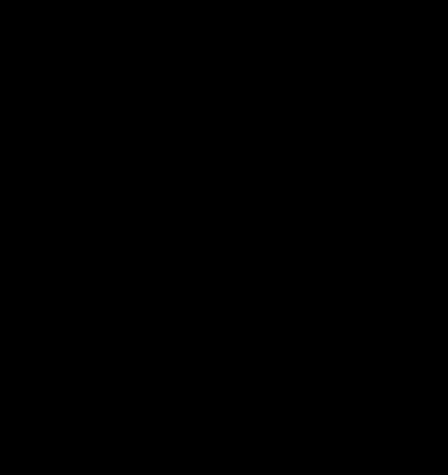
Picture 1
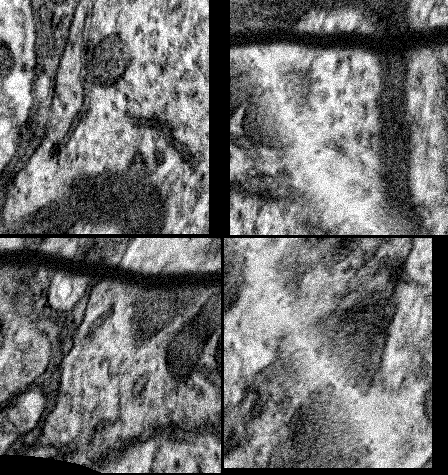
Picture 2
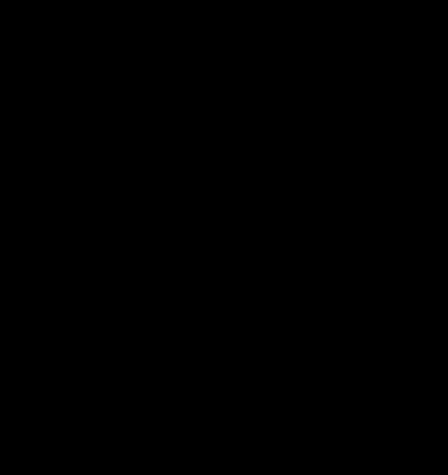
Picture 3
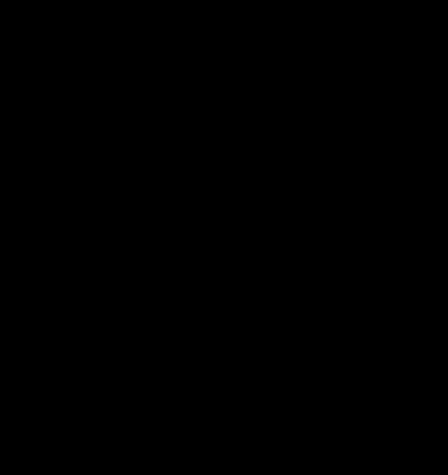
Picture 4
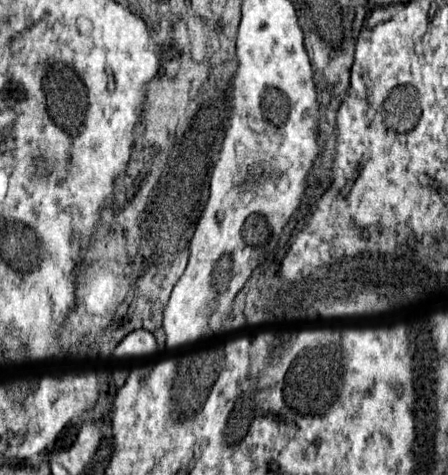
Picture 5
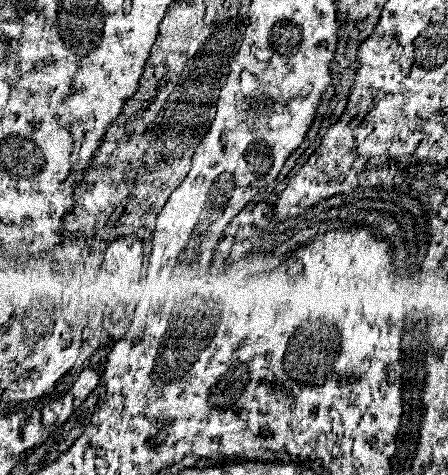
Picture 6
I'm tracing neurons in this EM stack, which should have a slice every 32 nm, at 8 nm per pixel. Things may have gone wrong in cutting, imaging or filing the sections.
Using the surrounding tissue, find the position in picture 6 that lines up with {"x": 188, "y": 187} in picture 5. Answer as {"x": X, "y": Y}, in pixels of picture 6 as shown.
{"x": 196, "y": 104}

